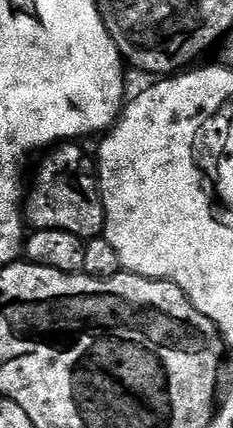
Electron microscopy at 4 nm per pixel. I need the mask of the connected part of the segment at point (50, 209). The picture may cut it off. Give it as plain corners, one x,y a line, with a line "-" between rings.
62,142
40,157
41,165
34,176
32,173
23,205
25,223
30,229
67,230
84,241
104,233
105,207
97,165
81,147
77,142

